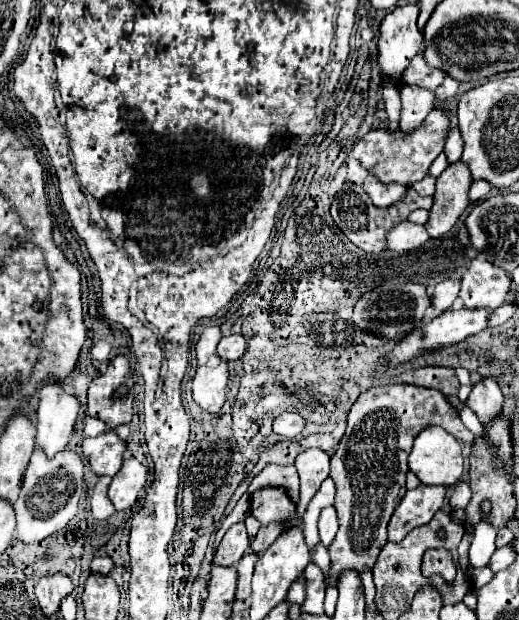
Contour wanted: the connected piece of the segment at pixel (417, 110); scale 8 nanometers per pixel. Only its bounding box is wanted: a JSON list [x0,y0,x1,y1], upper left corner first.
[401,85,435,133]

